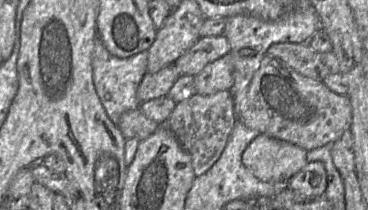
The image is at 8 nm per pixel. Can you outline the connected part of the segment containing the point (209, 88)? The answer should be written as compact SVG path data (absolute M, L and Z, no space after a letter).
M231 54L207 64L194 76L196 94L212 95L219 91L230 90L234 84Z

